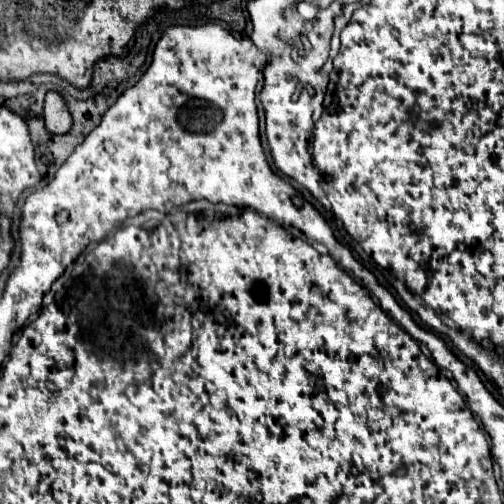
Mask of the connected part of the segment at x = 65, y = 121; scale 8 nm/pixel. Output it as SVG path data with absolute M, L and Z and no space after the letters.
M47 92L45 98L45 126L53 134L65 134L73 126L73 118L65 100L57 92Z

